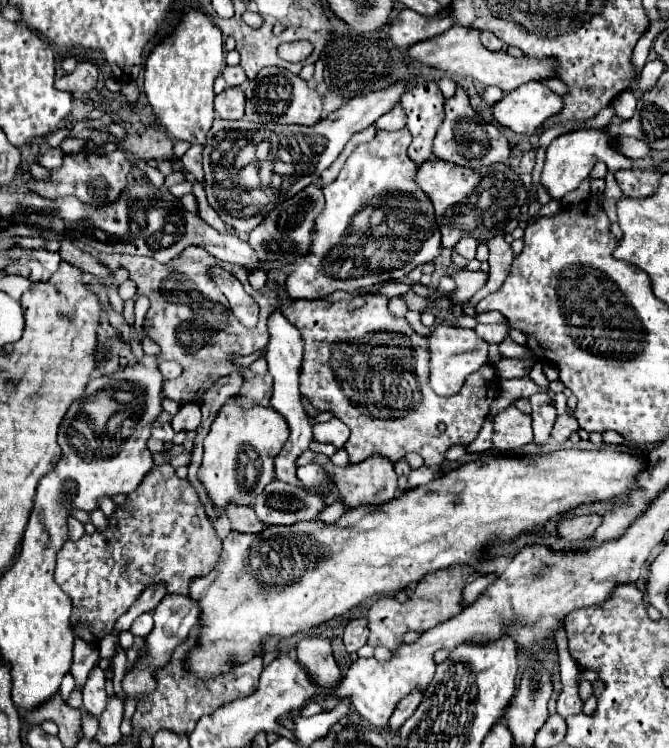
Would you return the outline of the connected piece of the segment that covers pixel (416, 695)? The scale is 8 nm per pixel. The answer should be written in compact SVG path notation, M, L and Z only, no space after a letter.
M416 690L416 692L412 692L410 696L406 696L398 706L396 706L396 710L394 710L394 714L392 714L392 718L390 718L390 724L388 724L388 728L392 730L392 732L396 732L412 714L414 714L414 710L418 708L418 704L420 704L420 700L422 700L422 694Z

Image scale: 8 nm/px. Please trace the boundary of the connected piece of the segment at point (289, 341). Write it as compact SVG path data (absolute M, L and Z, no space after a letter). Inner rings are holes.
M280 308L270 316L268 320L268 330L270 330L270 342L266 348L266 362L268 362L268 370L274 378L274 394L270 400L270 406L280 412L284 416L284 420L290 426L290 438L284 444L282 452L274 458L274 478L288 482L288 484L298 484L296 482L296 460L300 458L300 454L304 450L310 448L312 444L312 424L308 422L308 416L300 404L300 390L298 390L298 370L300 370L300 362L302 362L302 338L299 331L292 326L280 314Z

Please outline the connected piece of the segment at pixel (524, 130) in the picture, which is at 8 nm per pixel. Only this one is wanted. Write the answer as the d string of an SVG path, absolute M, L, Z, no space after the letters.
M540 82L522 84L492 106L494 118L518 134L534 134L544 120L560 110L562 98Z

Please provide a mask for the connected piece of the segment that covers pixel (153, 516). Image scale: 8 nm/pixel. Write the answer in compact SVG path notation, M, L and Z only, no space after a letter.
M164 464L152 468L142 484L128 494L128 502L118 506L106 534L84 534L78 542L68 540L62 546L54 576L72 598L74 632L88 644L100 644L146 586L166 582L168 592L188 594L190 580L206 576L220 550L222 540L206 518L194 486L180 480L170 464Z

